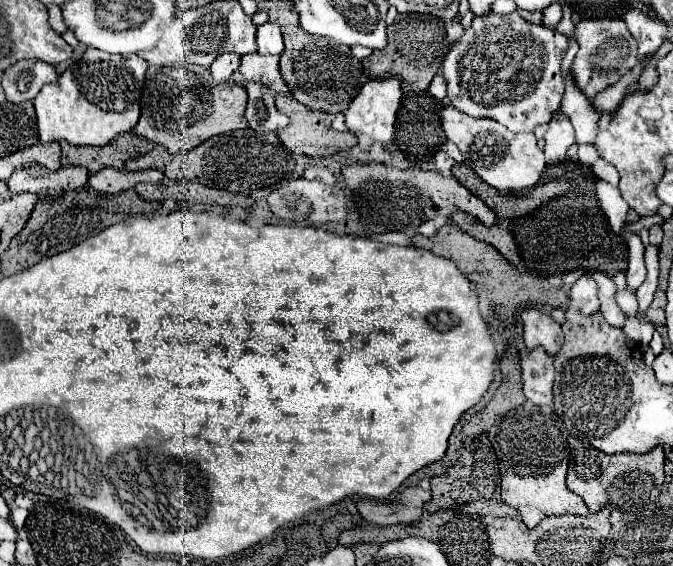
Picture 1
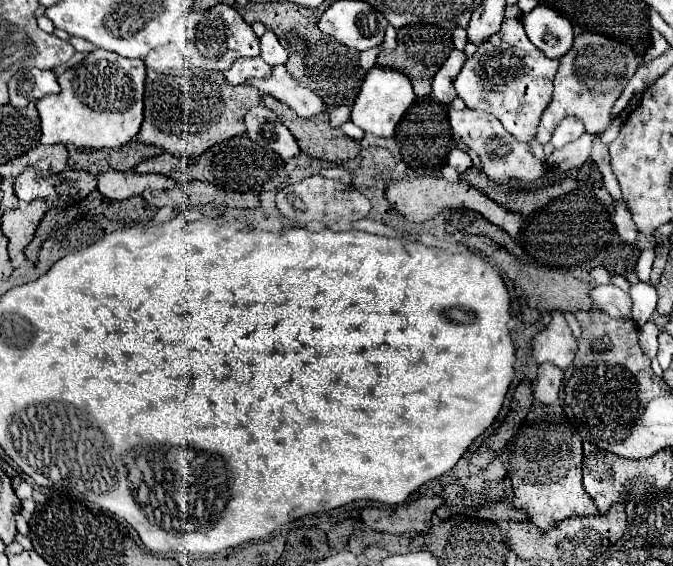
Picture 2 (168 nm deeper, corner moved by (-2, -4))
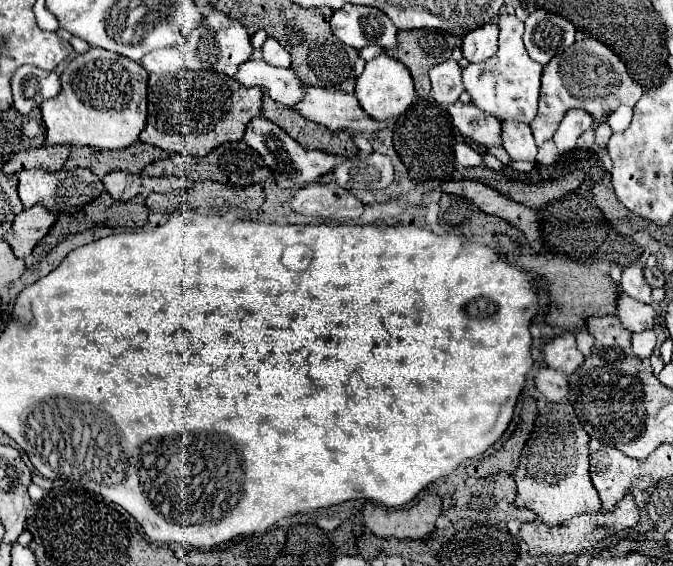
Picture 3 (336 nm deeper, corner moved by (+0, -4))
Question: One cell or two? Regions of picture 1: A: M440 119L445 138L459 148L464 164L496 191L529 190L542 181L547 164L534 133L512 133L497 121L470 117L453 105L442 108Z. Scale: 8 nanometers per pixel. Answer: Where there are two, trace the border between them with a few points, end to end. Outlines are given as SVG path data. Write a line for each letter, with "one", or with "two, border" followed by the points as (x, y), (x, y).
A: one

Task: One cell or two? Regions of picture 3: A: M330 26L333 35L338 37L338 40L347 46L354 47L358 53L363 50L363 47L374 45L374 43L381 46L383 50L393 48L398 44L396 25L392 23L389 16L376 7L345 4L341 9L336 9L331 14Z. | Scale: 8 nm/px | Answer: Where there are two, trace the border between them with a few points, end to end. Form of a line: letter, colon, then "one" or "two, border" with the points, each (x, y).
A: one

